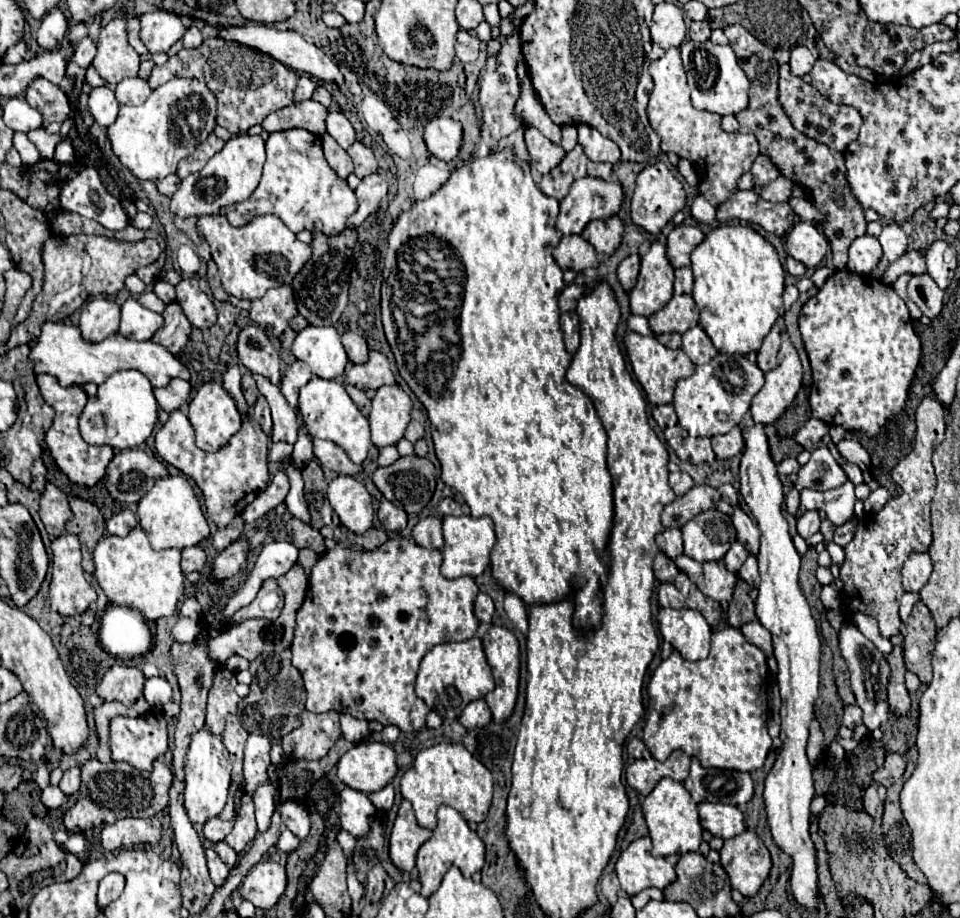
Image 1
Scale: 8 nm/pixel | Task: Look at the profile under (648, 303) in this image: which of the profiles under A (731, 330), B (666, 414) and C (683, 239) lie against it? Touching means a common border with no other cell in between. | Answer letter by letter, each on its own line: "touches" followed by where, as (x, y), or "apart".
A: apart
B: apart
C: touches (666, 256)

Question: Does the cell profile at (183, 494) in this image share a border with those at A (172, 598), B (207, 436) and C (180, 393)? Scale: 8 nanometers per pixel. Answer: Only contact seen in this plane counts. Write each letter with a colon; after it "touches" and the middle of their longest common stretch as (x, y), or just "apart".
A: touches (151, 545)
B: apart
C: apart

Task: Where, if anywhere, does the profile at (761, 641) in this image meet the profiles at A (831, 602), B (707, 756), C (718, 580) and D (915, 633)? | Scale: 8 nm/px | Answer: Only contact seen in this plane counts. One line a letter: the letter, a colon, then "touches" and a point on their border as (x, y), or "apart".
A: apart
B: touches (751, 643)
C: apart
D: apart

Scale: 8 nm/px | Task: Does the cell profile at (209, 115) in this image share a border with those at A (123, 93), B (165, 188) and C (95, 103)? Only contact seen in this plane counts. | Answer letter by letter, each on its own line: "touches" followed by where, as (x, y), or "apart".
A: touches (138, 104)
B: touches (165, 177)
C: touches (115, 118)

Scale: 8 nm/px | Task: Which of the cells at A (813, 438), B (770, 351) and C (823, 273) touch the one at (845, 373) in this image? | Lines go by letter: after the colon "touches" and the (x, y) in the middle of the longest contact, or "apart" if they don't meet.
A: touches (820, 420)
B: apart
C: touches (827, 278)

